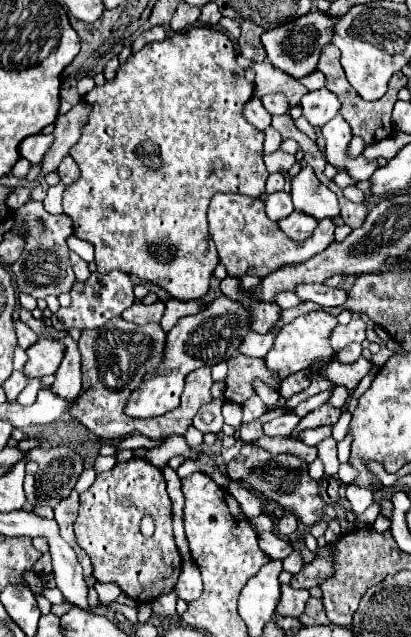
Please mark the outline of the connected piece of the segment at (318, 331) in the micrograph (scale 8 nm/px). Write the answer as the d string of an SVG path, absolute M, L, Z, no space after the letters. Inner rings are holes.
M316 310L316 312L310 312L306 316L298 316L294 322L286 324L278 332L272 350L264 358L266 366L270 370L276 370L282 378L286 378L288 374L294 374L298 370L308 368L318 358L330 358L334 354L334 350L328 344L328 336L330 336L330 332L332 332L337 324L337 318L324 310Z

